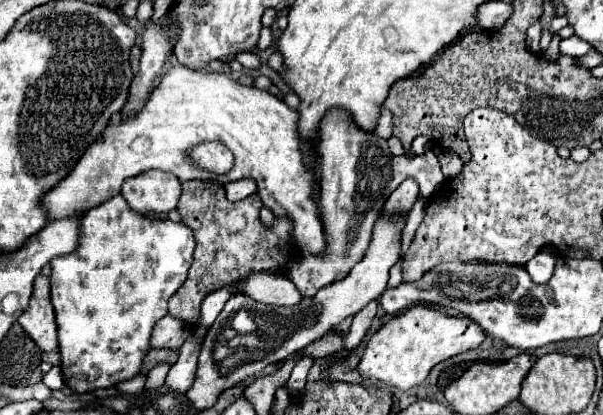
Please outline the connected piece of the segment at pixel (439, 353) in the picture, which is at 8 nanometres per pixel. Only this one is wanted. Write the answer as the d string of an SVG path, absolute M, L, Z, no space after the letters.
M414 306L408 308L406 314L394 316L368 340L364 356L360 360L360 374L364 378L382 380L398 390L410 390L422 384L438 362L478 348L484 338L486 332L464 314L448 316L440 308Z

